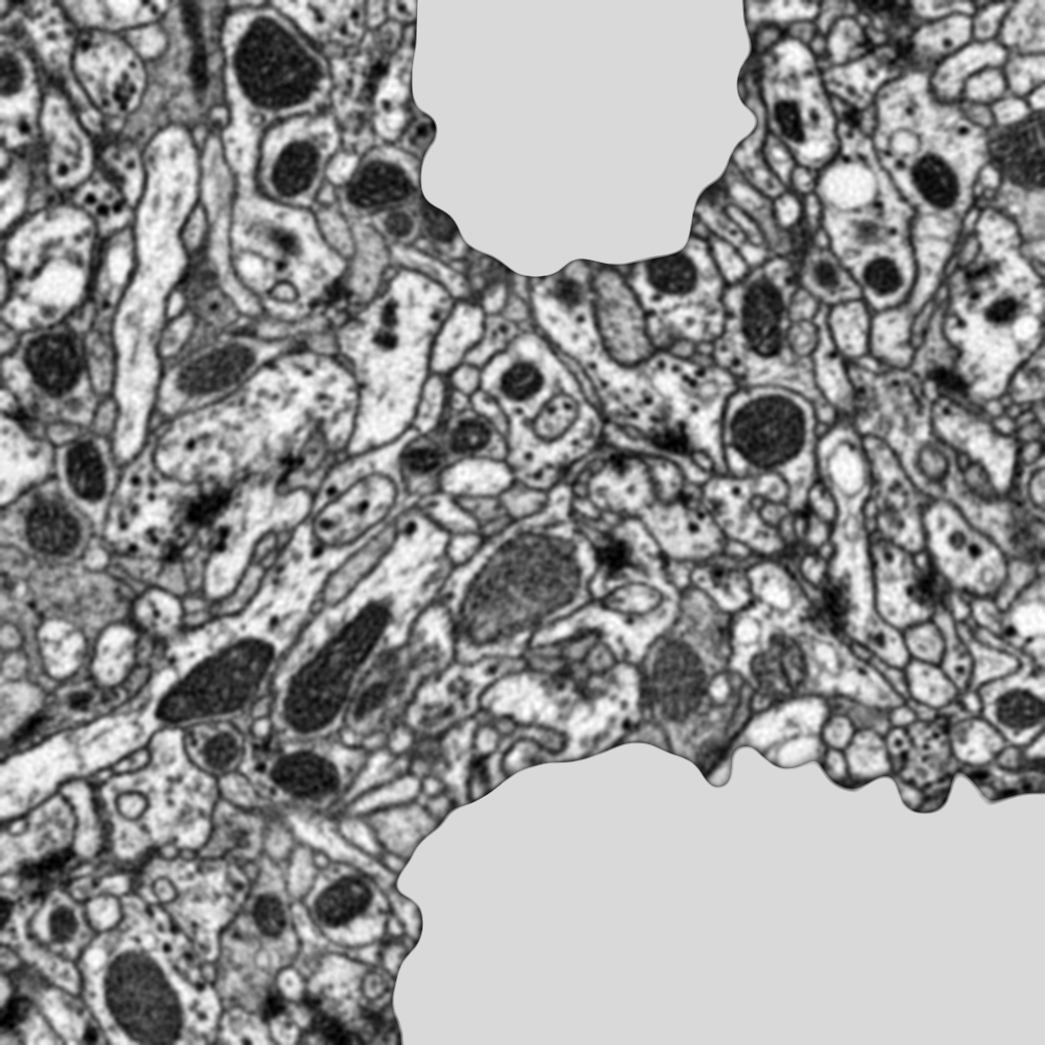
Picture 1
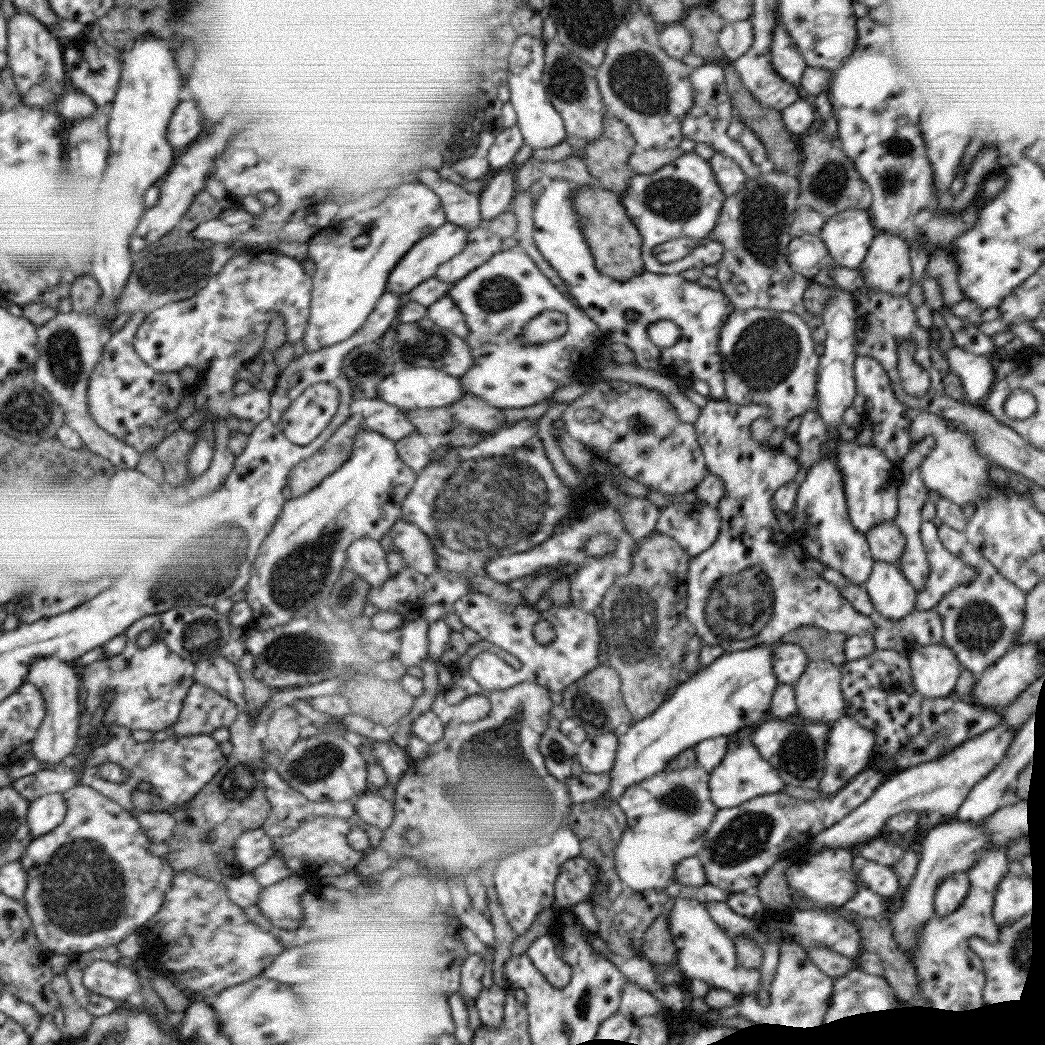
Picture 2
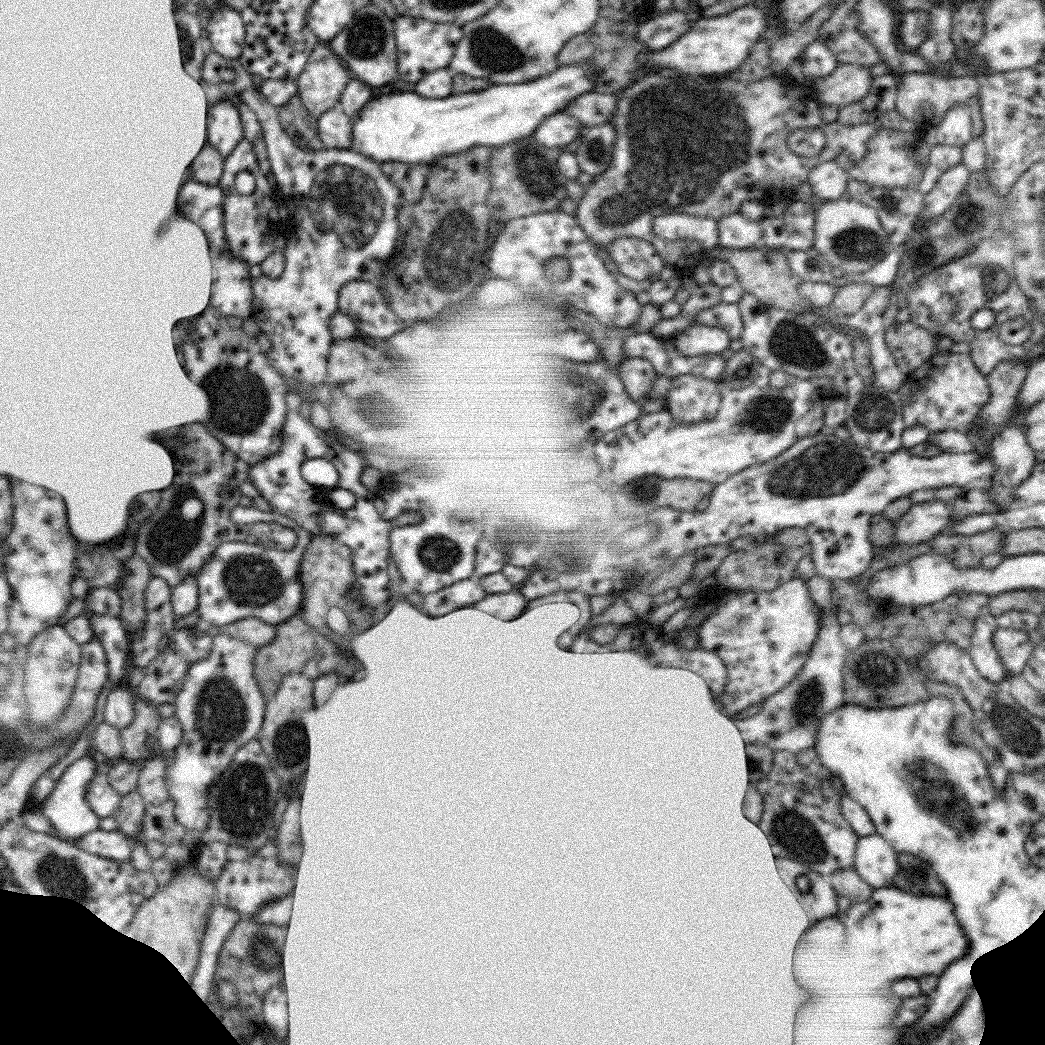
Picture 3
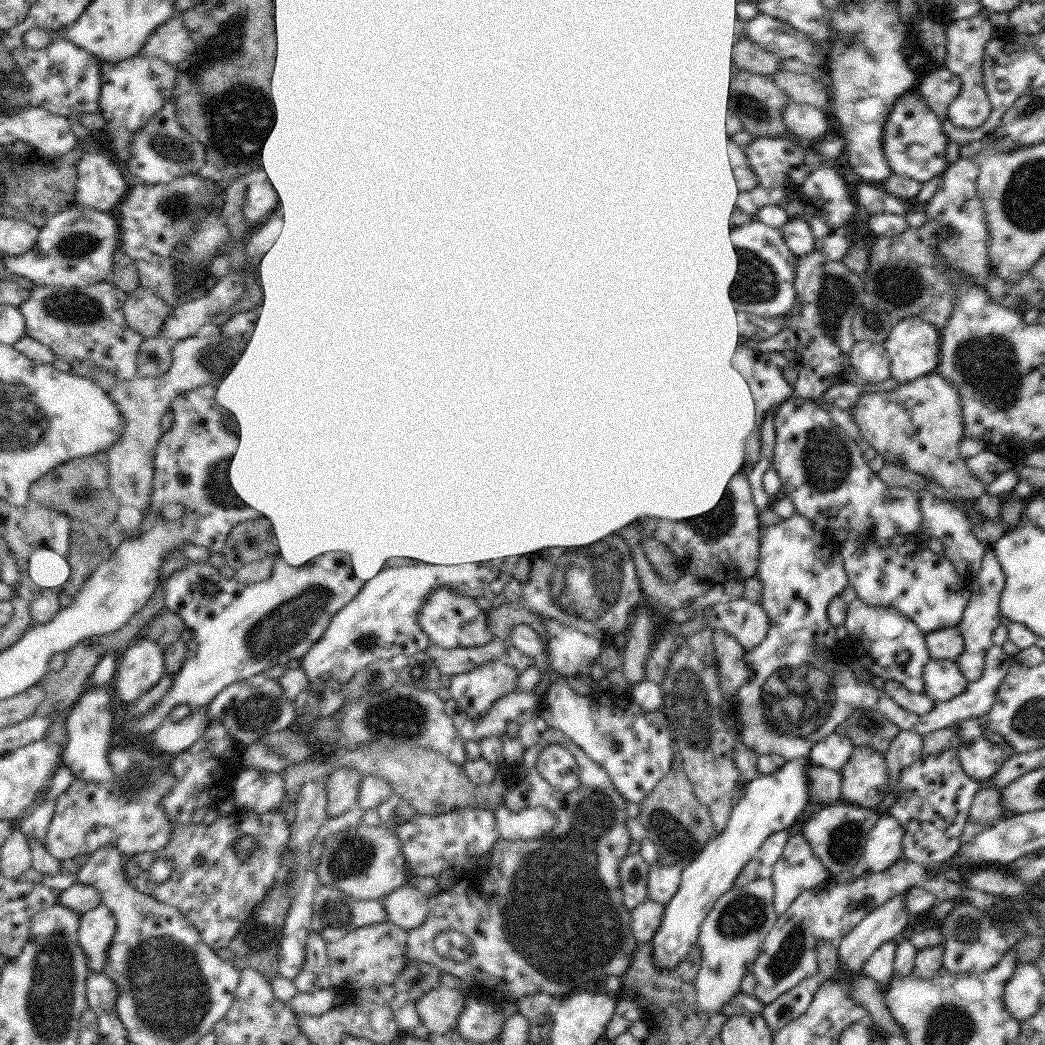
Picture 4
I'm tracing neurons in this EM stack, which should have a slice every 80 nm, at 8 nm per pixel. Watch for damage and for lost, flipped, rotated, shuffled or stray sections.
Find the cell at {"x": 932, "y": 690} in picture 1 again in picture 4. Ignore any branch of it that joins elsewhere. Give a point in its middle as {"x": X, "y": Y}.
{"x": 943, "y": 682}

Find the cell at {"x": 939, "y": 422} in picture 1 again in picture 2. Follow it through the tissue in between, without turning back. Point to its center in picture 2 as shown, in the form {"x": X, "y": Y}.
{"x": 977, "y": 373}

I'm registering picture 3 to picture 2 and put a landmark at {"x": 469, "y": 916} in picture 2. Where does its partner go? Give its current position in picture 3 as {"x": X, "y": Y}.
{"x": 798, "y": 42}

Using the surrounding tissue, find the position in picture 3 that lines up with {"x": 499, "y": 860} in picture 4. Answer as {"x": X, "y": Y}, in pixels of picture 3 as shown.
{"x": 732, "y": 201}

